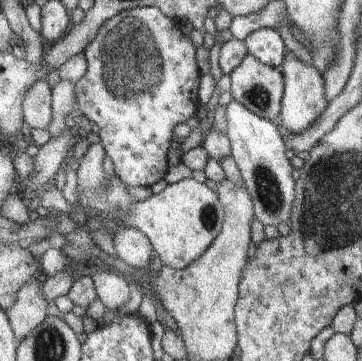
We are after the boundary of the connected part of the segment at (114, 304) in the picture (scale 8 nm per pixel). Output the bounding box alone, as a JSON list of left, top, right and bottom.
[92,270,130,312]

